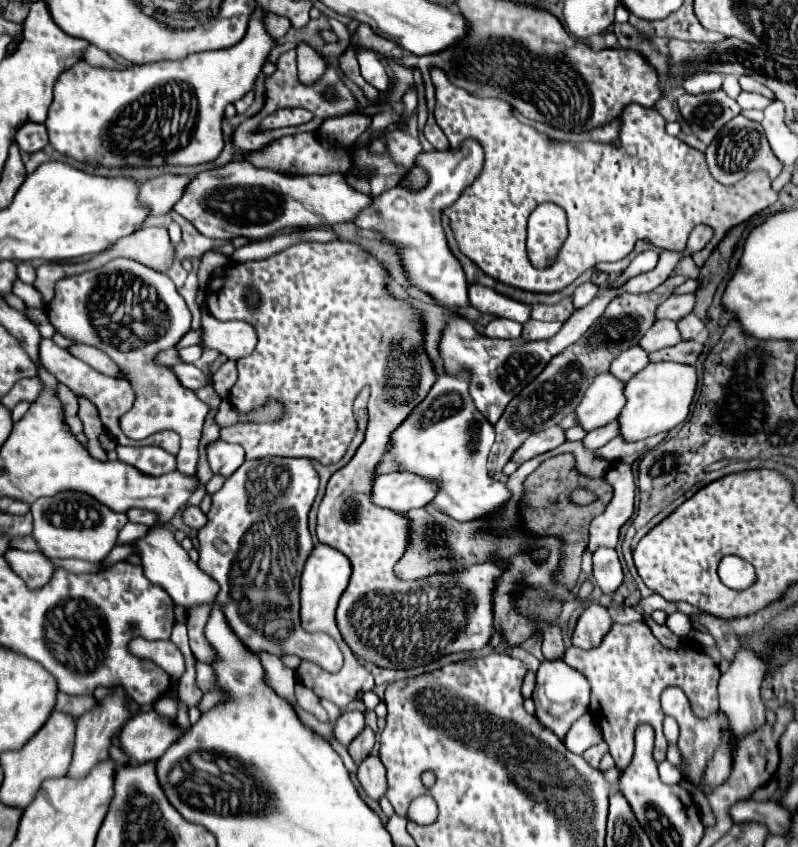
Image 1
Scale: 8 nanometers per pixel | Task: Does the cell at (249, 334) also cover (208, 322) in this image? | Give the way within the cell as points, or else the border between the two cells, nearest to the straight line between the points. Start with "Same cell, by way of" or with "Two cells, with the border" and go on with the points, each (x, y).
Same cell, by way of (243, 336)

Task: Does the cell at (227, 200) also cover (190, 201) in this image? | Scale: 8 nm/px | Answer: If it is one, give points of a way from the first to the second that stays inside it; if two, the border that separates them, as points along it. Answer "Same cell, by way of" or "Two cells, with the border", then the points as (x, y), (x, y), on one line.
Same cell, by way of (208, 200)

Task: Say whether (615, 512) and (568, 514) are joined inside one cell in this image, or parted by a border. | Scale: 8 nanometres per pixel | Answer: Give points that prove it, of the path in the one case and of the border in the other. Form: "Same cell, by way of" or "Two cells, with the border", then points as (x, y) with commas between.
Two cells, with the border (587, 550), (590, 521), (604, 512), (604, 509), (613, 497), (612, 486), (603, 478)

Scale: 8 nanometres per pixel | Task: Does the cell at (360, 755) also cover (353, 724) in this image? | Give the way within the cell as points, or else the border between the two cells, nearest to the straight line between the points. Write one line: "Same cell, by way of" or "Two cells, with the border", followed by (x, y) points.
Two cells, with the border (347, 748), (348, 745), (350, 745), (350, 743), (364, 730), (365, 726)

